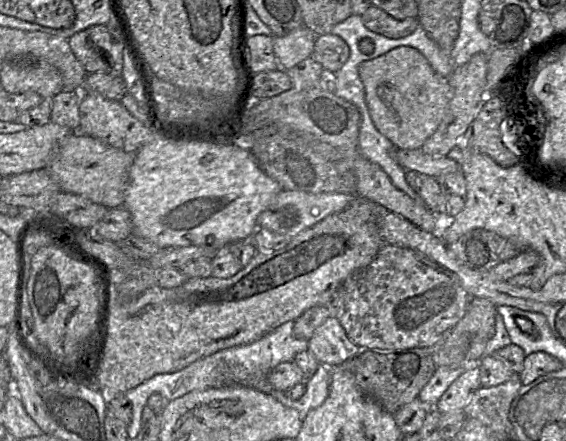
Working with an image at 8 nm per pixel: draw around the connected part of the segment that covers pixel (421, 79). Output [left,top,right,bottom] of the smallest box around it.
[359,46,453,149]

